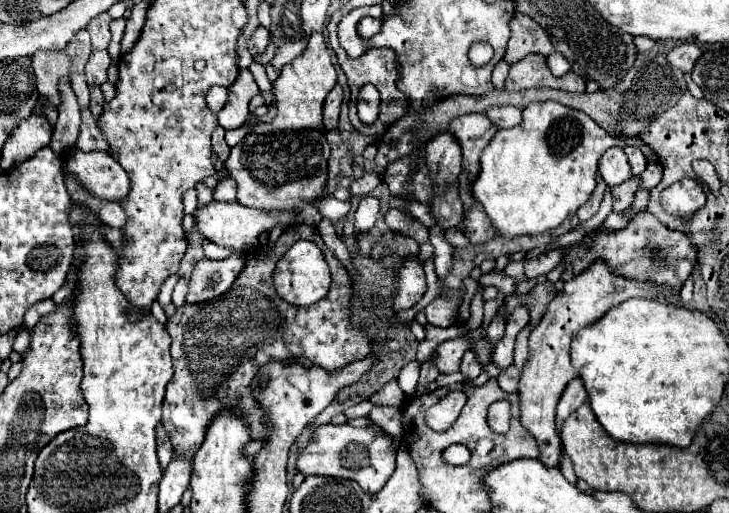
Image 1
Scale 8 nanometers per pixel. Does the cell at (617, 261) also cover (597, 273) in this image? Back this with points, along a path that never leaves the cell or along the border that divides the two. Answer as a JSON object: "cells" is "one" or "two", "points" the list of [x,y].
{"cells":"two","points":[[565,282],[574,280],[574,277],[578,277],[578,275],[587,271],[592,263],[600,260],[606,263],[610,273],[624,279],[666,286]]}

